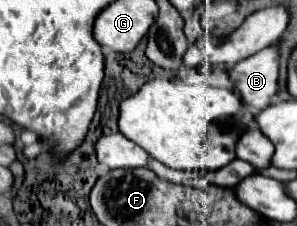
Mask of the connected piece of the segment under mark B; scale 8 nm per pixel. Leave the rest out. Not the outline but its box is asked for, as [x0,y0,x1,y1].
[229,42,281,110]

